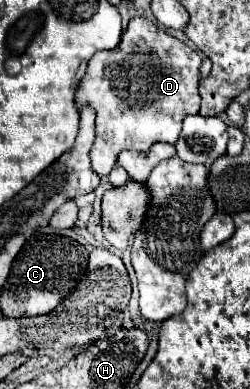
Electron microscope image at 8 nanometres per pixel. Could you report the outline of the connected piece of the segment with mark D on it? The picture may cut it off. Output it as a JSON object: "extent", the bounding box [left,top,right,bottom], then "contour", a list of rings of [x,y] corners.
{"extent":[76,17,202,177],"contour":[[[146,17],[130,19],[118,47],[100,51],[90,59],[76,91],[76,107],[94,107],[96,111],[96,141],[90,151],[92,171],[106,177],[124,149],[148,151],[154,143],[176,145],[182,119],[200,109],[200,65],[202,57],[192,47],[168,35],[156,23]]]}

